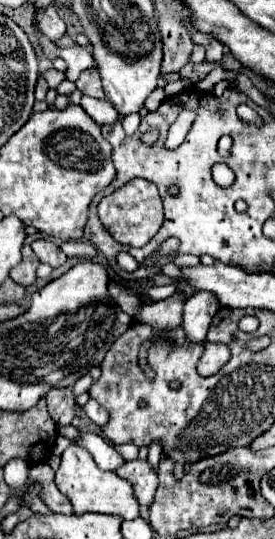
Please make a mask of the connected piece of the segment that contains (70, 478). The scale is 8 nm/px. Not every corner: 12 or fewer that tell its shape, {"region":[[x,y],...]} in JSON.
{"region":[[76,443],[56,487],[74,515],[140,515],[132,485]]}

